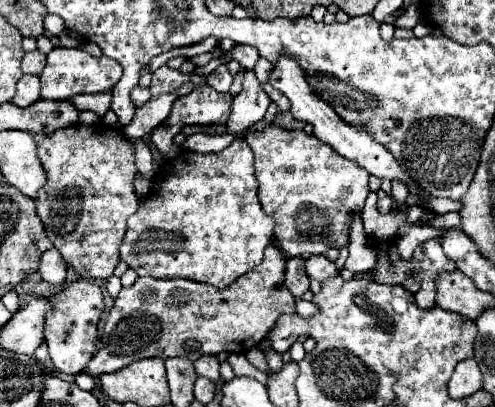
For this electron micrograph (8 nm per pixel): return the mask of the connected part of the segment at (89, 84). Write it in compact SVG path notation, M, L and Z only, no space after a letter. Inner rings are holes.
M53 48L51 54L47 54L47 66L43 70L41 78L41 98L43 100L67 100L75 94L97 94L97 92L109 92L115 88L121 76L119 64L107 56L91 56L85 50L79 48Z

